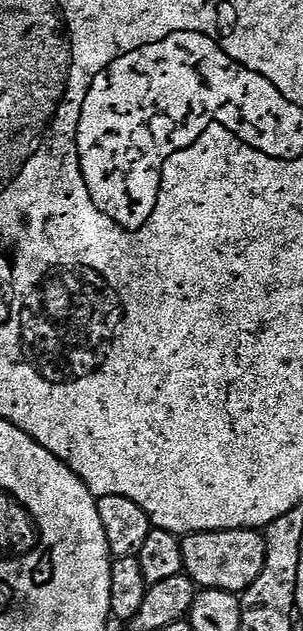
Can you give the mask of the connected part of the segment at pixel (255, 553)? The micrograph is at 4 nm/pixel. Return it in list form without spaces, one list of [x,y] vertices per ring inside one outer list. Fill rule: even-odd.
[[[237,528],[223,532],[193,532],[191,536],[181,537],[184,550],[184,572],[194,581],[199,589],[215,588],[241,594],[260,578],[266,565],[266,537],[261,531],[253,528]]]

